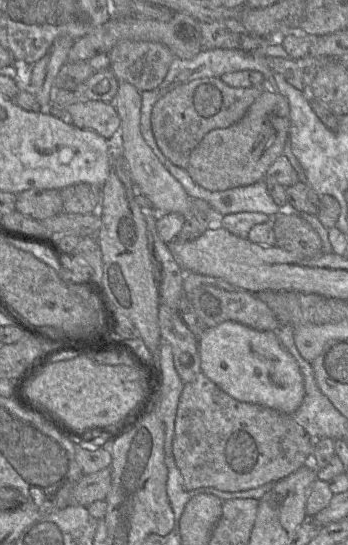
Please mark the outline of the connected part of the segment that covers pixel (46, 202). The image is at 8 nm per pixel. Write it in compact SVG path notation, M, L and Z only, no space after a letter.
M28 189L16 195L16 211L37 220L63 212L61 189Z

